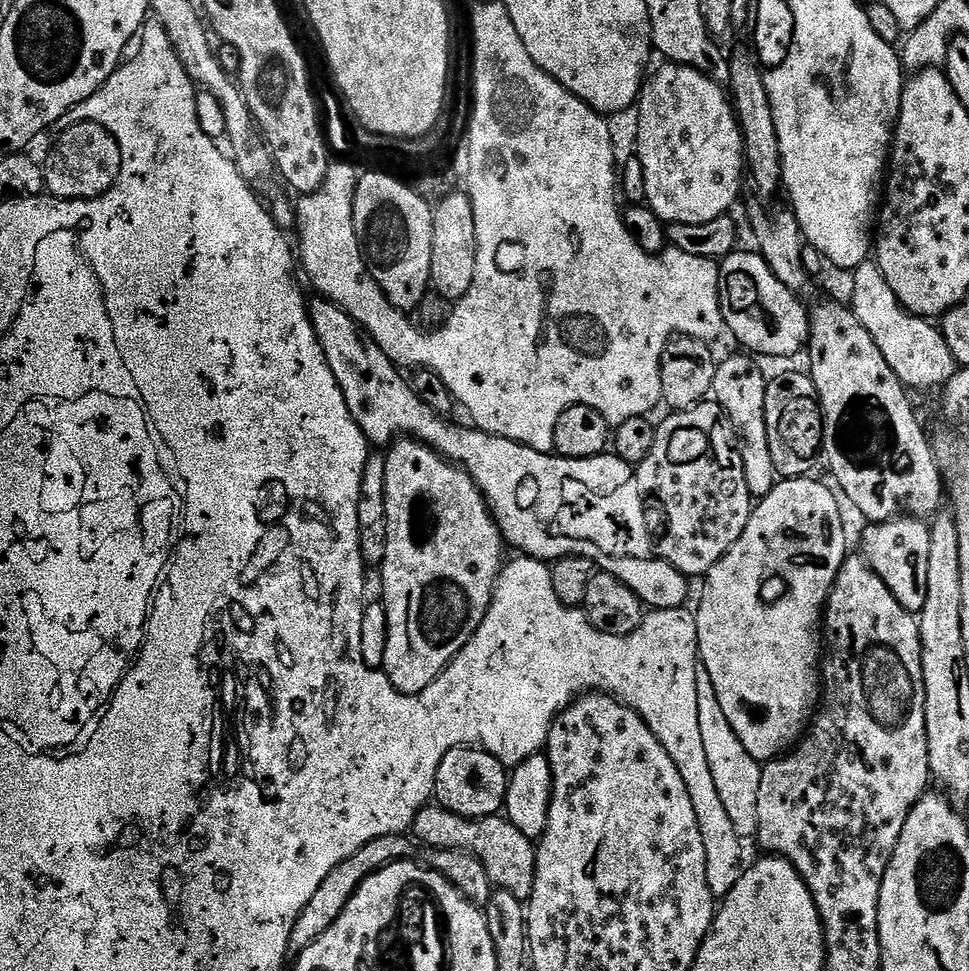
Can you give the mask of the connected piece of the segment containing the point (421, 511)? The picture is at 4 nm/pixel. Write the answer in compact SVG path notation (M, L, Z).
M401 438L387 449L384 456L386 462L386 499L389 501L388 512L388 535L384 541L384 608L388 611L388 641L384 644L384 664L383 671L387 672L390 682L395 685L400 692L405 692L408 696L416 696L422 690L426 690L433 682L442 675L448 668L448 663L456 659L456 655L472 641L478 626L486 618L486 614L492 605L492 592L496 589L496 580L500 577L501 569L506 564L504 558L504 548L506 541L504 533L500 531L492 510L488 506L480 487L474 482L474 478L465 468L461 468L452 463L451 460L444 459L434 448L420 443L415 438Z

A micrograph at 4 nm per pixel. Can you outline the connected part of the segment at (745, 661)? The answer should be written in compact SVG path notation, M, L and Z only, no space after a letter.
M784 478L777 483L770 494L766 494L753 507L752 517L746 530L730 546L730 550L720 559L712 569L703 577L704 593L700 596L700 609L695 609L696 625L698 626L698 646L700 647L700 664L703 671L710 674L710 682L714 682L714 692L726 720L738 734L738 738L748 753L755 760L767 762L777 759L789 751L809 731L810 721L817 711L822 700L822 640L816 637L822 628L822 617L826 611L828 596L836 581L836 575L850 555L848 549L848 536L844 533L844 516L840 513L840 504L836 501L837 493L819 484L812 478Z

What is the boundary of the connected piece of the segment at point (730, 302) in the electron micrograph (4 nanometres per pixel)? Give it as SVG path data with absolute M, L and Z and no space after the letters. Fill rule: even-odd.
M733 250L719 261L724 327L732 330L740 345L757 357L800 356L808 342L809 309L796 301L799 300L797 293L778 280L759 251L740 251Z

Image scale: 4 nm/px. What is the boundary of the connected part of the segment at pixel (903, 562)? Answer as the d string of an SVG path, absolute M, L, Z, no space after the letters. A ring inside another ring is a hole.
M901 514L890 520L872 522L867 525L869 528L864 532L864 549L862 555L868 561L868 565L874 570L882 582L898 598L900 605L913 614L919 614L924 611L926 606L926 570L930 562L930 528L923 519Z

